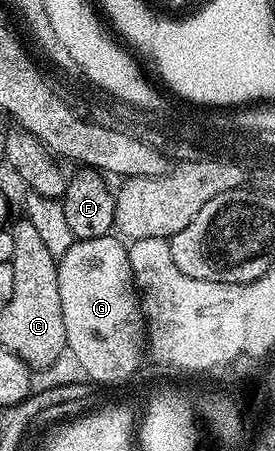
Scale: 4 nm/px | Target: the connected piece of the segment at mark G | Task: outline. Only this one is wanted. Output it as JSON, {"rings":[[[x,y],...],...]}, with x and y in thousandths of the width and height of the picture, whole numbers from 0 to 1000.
{"rings":[[[429,523],[276,534],[236,565],[207,572],[207,627],[222,645],[222,698],[236,698],[244,783],[273,789],[320,847],[418,854],[462,845],[527,800],[527,705],[513,661],[491,636],[491,612],[469,592],[462,543]]]}

